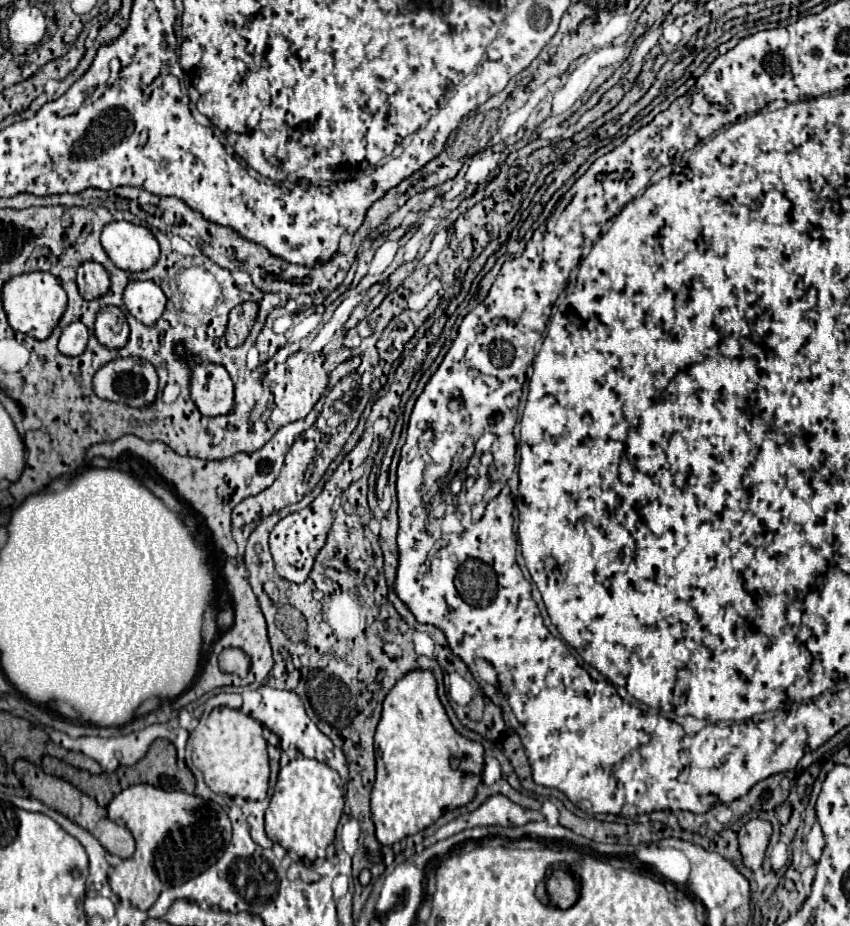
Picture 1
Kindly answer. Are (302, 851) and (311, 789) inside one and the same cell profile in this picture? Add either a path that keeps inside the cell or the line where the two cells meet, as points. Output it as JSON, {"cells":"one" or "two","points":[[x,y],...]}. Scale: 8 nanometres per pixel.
{"cells":"one","points":[[300,820]]}

